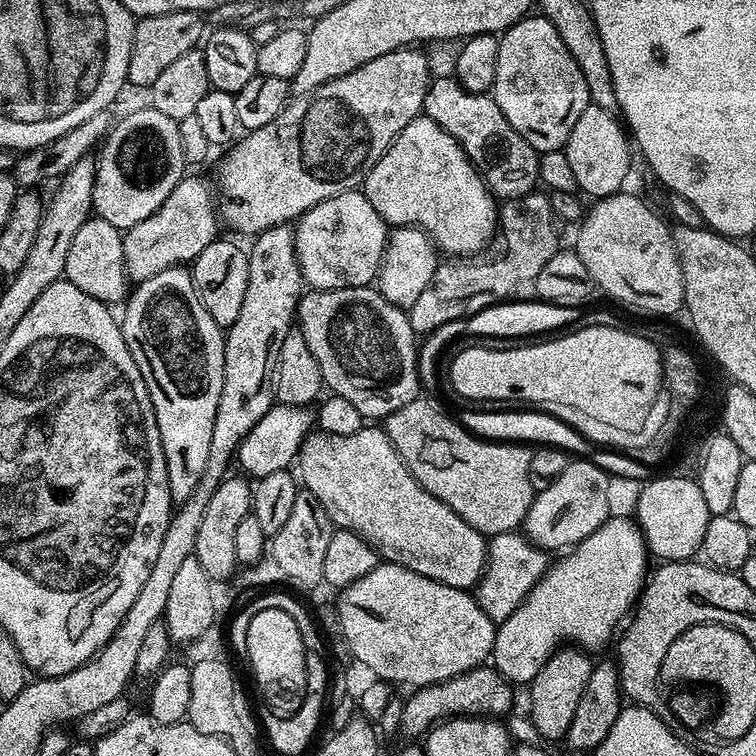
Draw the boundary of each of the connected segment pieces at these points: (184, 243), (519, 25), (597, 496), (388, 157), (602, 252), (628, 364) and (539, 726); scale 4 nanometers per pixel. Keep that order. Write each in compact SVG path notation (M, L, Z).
M185 175L178 186L170 190L170 198L162 202L159 210L123 233L122 254L129 281L154 278L154 274L162 274L162 270L196 260L198 254L218 238L216 220L218 224L218 204L212 201L212 192L204 185L203 178Z
M529 14L509 26L499 42L498 70L494 70L490 93L493 102L537 153L563 149L574 122L590 103L590 90L586 90L586 78L578 70L574 54L566 50L558 30L539 14Z
M586 458L569 459L566 470L562 470L562 474L558 474L558 478L554 478L554 482L550 482L550 486L546 486L546 490L536 492L533 495L532 505L522 525L523 535L527 536L530 543L545 550L553 550L552 548L568 550L582 543L587 536L594 534L594 530L598 530L598 526L602 526L602 522L608 520L610 515L608 483L610 483L608 473L598 466L594 466L594 462L590 462Z
M423 114L412 120L410 126L406 126L406 130L394 138L386 154L378 158L364 179L362 191L385 224L422 229L441 253L448 252L444 254L452 258L472 258L483 253L498 232L498 201L484 184L479 170L472 165L462 146L458 146L458 142L450 138L450 134L446 134L438 122Z
M628 190L615 192L612 196L601 196L593 204L596 205L579 221L580 233L576 236L574 251L578 258L582 258L586 270L590 270L590 278L597 289L624 304L633 304L644 312L657 312L664 318L671 317L672 312L684 306L684 283L682 266L672 241L672 228L664 225L665 217L652 212L646 201L631 196Z
M608 324L584 327L565 331L555 338L525 343L528 344L525 348L464 348L453 358L448 368L448 380L453 390L468 400L525 400L528 403L525 405L550 412L566 424L579 425L593 442L611 432L616 440L632 436L636 431L637 435L642 428L640 420L649 419L648 411L651 408L653 411L662 392L660 380L663 381L665 375L661 349L649 337L647 340L624 328L611 328Z
M575 646L559 648L546 666L538 670L527 689L528 700L532 703L532 724L542 739L563 741L567 737L570 722L574 722L574 710L578 710L578 698L582 698L594 667L594 660L588 656L591 655L585 649Z

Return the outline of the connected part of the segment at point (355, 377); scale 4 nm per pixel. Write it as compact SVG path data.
M365 286L363 288L336 288L332 292L322 292L319 290L308 290L301 295L298 307L298 331L306 338L306 346L310 350L310 354L314 354L314 358L318 362L318 370L322 370L322 378L329 393L346 398L346 402L350 402L363 414L369 421L376 422L385 416L394 414L394 410L398 410L402 406L406 406L406 402L417 399L418 390L421 391L420 371L416 365L416 357L418 355L418 334L410 326L407 311L398 306L394 306L390 302L386 302L386 298L382 298L382 294L377 292L375 287Z

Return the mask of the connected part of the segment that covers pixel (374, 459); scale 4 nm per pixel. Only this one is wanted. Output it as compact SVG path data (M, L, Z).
M366 426L358 434L350 434L349 436L331 436L325 432L313 430L301 443L298 466L299 464L300 472L298 471L298 476L303 487L310 494L314 494L314 498L318 498L318 502L322 502L322 506L326 506L326 514L332 520L333 525L337 529L353 532L362 537L376 551L376 555L381 561L409 568L434 582L442 582L451 588L475 589L476 583L480 581L480 575L484 572L484 564L488 561L488 540L478 530L474 530L474 526L470 526L462 518L458 518L458 514L454 514L454 510L450 510L450 506L446 506L446 502L434 498L434 494L430 494L416 481L414 474L410 474L406 462L402 462L398 450L394 450L394 446L390 442L390 438L385 434L383 427Z

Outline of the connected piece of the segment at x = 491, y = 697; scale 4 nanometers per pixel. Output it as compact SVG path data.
M491 666L472 668L470 671L458 674L454 678L450 678L444 682L438 682L437 684L431 684L425 688L415 689L415 691L411 693L412 697L407 697L407 699L404 700L402 722L398 729L399 735L408 736L404 738L423 737L433 724L437 723L441 718L448 718L453 714L475 714L489 718L504 718L504 715L512 708L512 691L514 691L513 685L505 680L501 672L497 672L496 669Z

